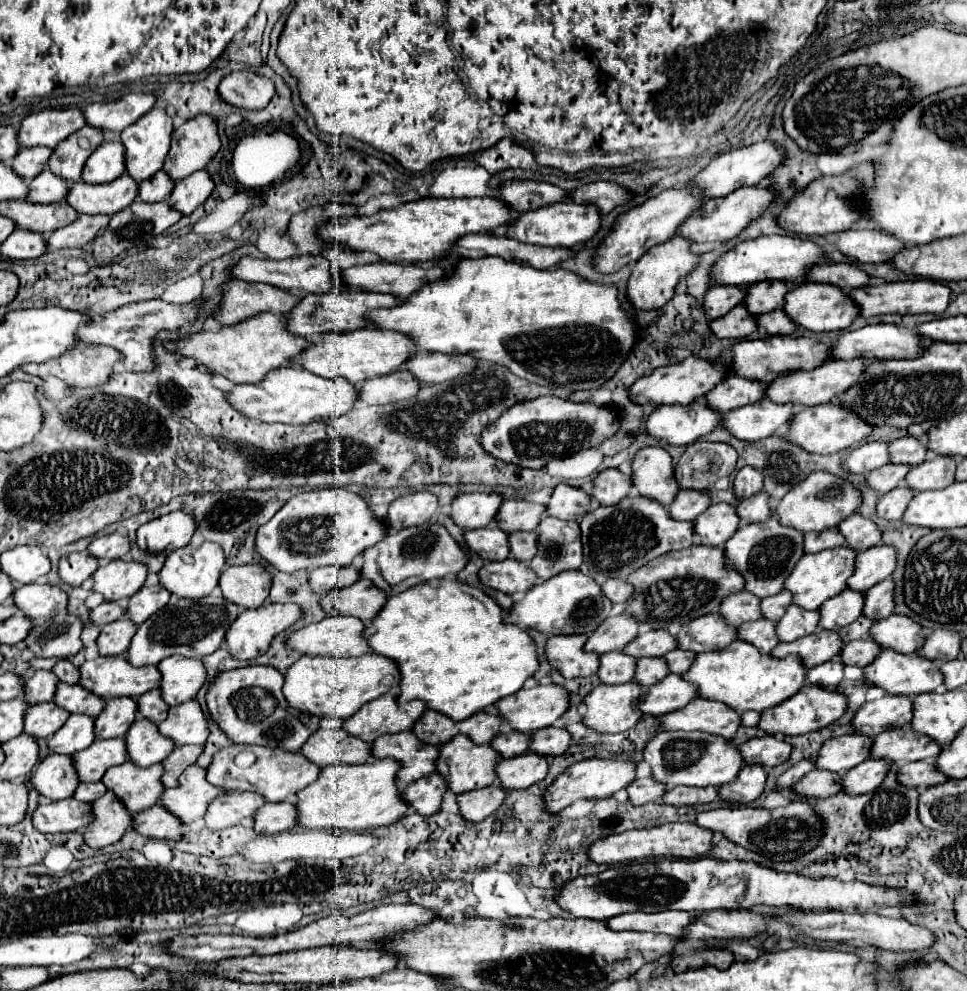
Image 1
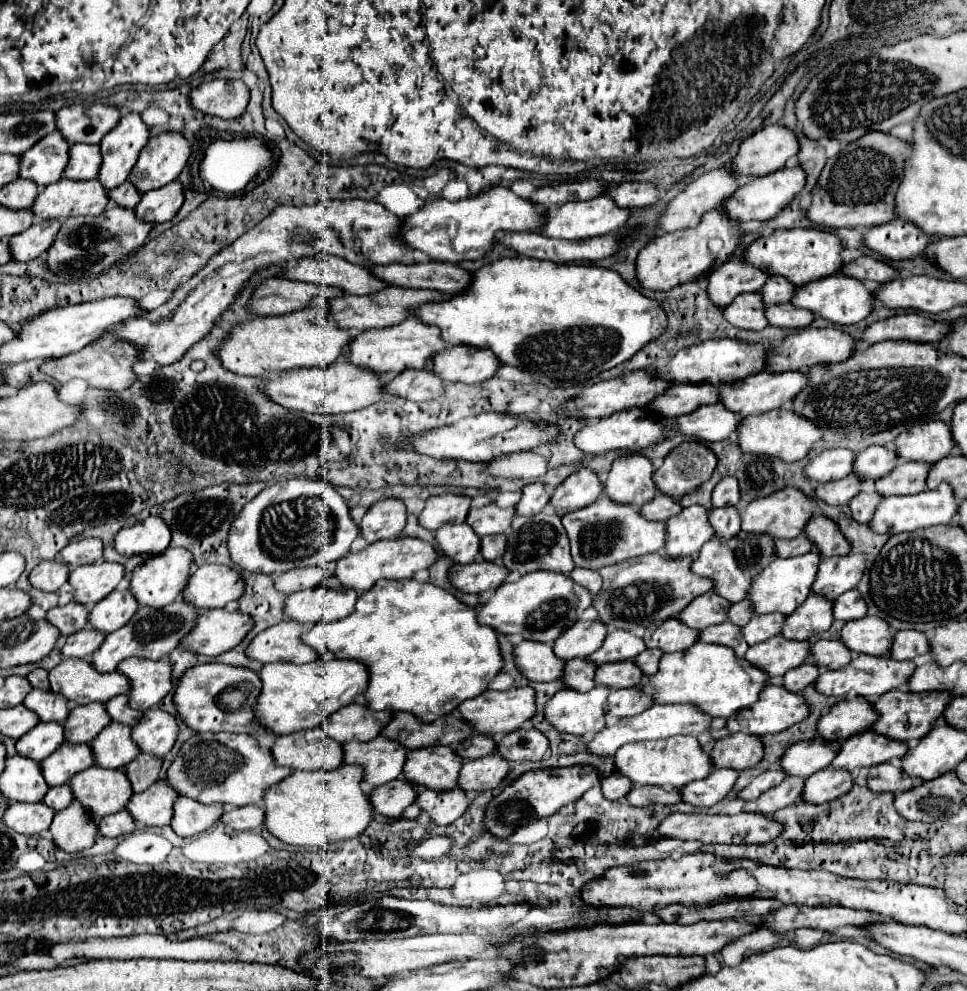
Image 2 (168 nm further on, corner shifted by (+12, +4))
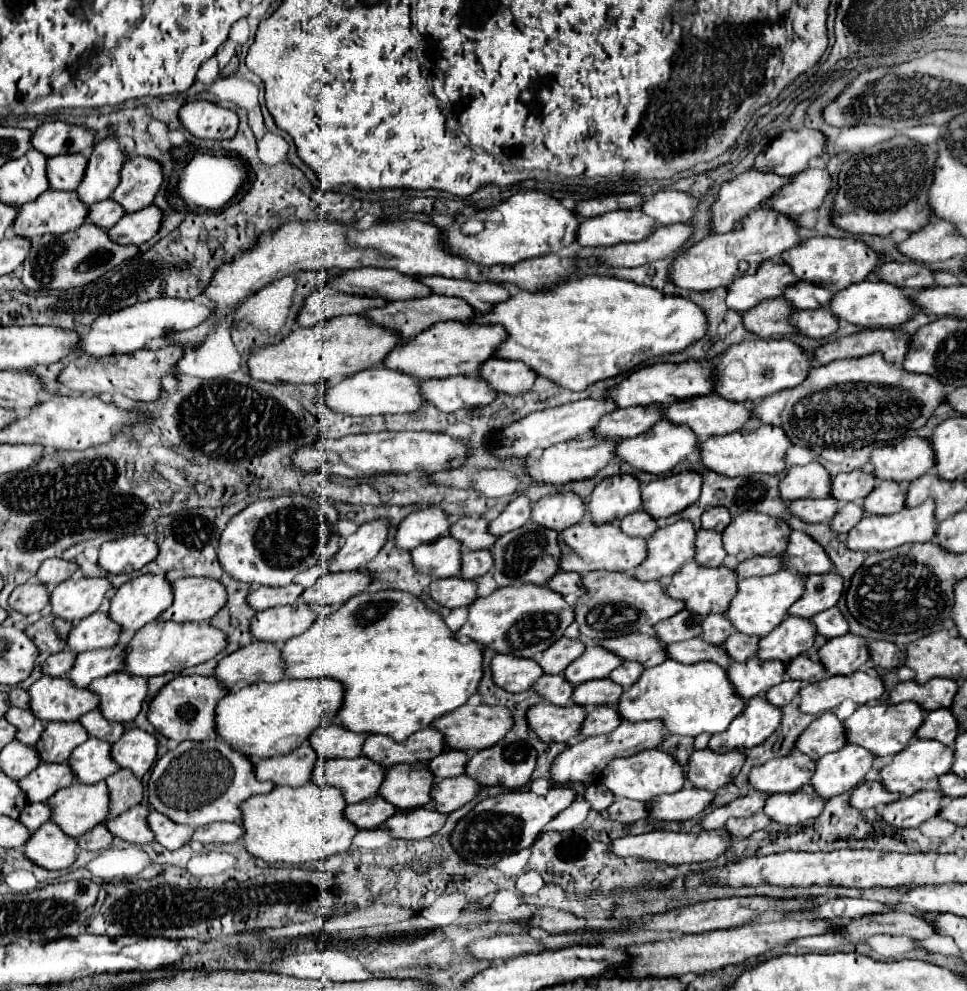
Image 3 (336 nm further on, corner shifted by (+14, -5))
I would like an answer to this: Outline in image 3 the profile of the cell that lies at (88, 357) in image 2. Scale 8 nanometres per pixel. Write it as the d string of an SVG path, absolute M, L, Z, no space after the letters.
M177 344L165 346L161 350L137 350L133 354L117 354L117 356L105 358L87 355L83 352L79 358L75 358L63 368L59 382L65 384L73 392L83 392L83 394L121 392L123 396L135 402L153 402L163 392L161 378L177 376L177 362L183 358L183 354L185 354L183 346L177 346Z

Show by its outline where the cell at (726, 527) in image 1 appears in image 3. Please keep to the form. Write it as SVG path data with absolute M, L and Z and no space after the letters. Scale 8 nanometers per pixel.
M677 520L657 530L647 540L647 558L633 576L641 582L673 576L685 562L693 560L693 542L695 530L689 520Z

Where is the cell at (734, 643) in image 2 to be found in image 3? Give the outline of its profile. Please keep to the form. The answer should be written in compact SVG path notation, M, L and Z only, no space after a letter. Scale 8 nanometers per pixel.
M691 638L685 642L677 642L677 644L665 644L665 654L667 658L673 658L681 664L697 664L697 662L715 662L719 666L727 666L731 664L729 656L725 656L725 652L719 646L707 644L701 638Z

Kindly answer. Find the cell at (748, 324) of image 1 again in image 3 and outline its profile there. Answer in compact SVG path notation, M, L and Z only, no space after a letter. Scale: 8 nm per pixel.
M785 298L777 300L765 300L753 310L747 310L743 314L745 328L761 338L773 338L773 336L787 336L787 334L799 334L799 330L789 322L789 316L793 314L793 308Z

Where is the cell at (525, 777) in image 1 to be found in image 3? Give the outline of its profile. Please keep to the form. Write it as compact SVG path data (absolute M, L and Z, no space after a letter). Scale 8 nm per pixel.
M465 774L457 776L457 778L441 780L431 790L431 806L435 810L439 810L441 814L449 814L449 812L465 806L467 802L471 802L475 798L477 788L479 788L479 784Z

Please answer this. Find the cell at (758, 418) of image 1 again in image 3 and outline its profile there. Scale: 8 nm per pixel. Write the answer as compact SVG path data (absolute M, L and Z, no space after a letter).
M657 422L657 426L649 428L647 432L617 442L615 454L623 464L629 464L641 472L649 474L665 474L669 472L681 458L689 456L689 452L697 452L699 438L685 426L673 426L669 422Z

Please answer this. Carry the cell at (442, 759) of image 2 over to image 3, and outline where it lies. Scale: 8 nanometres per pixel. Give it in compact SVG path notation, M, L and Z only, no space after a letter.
M417 762L413 766L401 764L387 768L379 796L391 802L397 810L411 810L429 802L433 784L433 774L427 770L425 762Z

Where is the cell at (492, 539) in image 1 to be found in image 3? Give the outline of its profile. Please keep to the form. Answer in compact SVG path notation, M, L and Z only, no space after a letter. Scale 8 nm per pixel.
M441 536L411 550L411 560L419 574L453 578L461 570L461 544L451 536Z

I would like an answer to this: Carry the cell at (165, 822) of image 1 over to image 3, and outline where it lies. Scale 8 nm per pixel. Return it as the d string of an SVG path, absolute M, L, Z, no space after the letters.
M97 824L93 830L83 834L81 838L77 838L77 846L79 846L79 850L99 852L99 850L105 850L111 844L111 840L113 840L113 834L105 828L105 824Z

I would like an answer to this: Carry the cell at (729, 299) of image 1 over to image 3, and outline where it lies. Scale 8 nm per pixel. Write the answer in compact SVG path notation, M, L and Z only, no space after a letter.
M765 262L755 274L743 274L727 288L727 306L745 312L763 300L779 298L787 286L797 282L785 262Z

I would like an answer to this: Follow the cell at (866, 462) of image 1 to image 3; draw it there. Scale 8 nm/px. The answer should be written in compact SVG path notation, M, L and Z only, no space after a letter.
M811 462L807 466L789 468L787 476L781 480L781 498L797 500L797 498L825 498L829 496L831 476L819 464Z

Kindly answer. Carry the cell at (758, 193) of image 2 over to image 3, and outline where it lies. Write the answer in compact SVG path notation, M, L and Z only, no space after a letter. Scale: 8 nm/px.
M807 168L805 172L797 174L791 180L791 184L783 186L769 200L769 206L795 218L801 212L819 208L829 190L831 190L831 174L825 168Z

